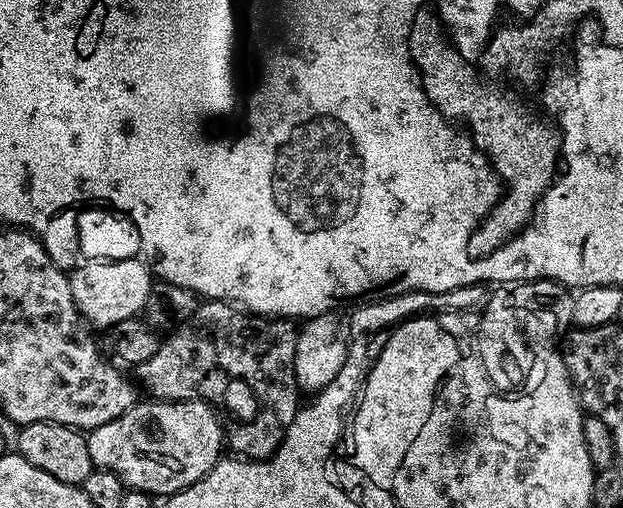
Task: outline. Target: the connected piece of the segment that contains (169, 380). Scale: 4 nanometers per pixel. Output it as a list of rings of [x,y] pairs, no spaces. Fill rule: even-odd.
[[[210,300],[201,303],[193,316],[186,322],[182,322],[182,326],[171,329],[161,339],[157,352],[148,359],[147,362],[135,365],[135,379],[138,381],[139,387],[149,392],[152,400],[203,400],[212,405],[217,413],[222,417],[224,425],[224,438],[229,449],[233,448],[233,453],[239,454],[241,457],[249,460],[266,460],[269,456],[273,456],[278,450],[278,446],[284,440],[286,430],[290,426],[290,422],[294,422],[297,412],[302,407],[302,396],[296,387],[296,375],[294,374],[294,354],[296,353],[296,334],[298,328],[293,321],[283,318],[269,318],[266,316],[257,316],[249,314],[247,311],[241,310],[237,305],[226,300]]]

